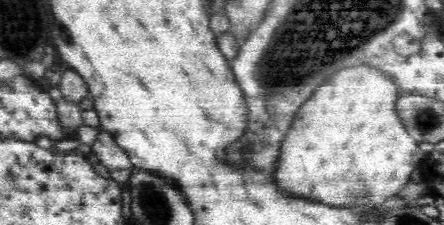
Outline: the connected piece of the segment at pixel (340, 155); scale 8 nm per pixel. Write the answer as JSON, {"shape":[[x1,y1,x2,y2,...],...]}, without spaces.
{"shape":[[367,64,339,71,330,81,318,86,297,111,277,157,277,185,283,193,298,193,296,196,306,197,306,201,318,201,332,207,380,207,410,182,410,174,426,159,427,153,418,148,419,143,397,116,396,103,402,91,388,73]]}

